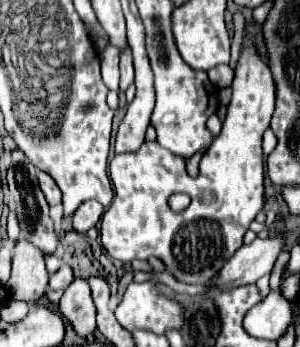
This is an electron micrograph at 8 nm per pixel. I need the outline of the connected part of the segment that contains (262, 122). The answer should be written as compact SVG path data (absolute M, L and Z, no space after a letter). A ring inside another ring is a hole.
M244 35L242 37L242 45L240 45L240 59L236 63L236 69L234 69L234 81L232 81L232 101L228 105L228 113L226 113L226 119L224 119L224 125L222 125L222 131L220 135L214 139L214 143L210 145L210 149L202 155L202 161L200 161L200 177L190 177L186 173L186 161L182 157L176 157L174 153L168 153L168 149L156 145L154 143L144 143L136 153L126 153L126 155L116 155L112 161L110 161L110 179L112 179L112 185L114 185L114 201L112 205L104 211L102 215L102 221L100 221L100 239L102 239L102 245L104 249L118 261L124 261L124 263L130 263L132 259L148 259L150 255L158 257L164 261L164 265L168 267L168 271L180 281L180 283L208 283L216 271L220 269L220 265L242 245L242 237L244 233L248 231L250 223L254 221L256 213L264 209L264 203L266 203L266 197L264 197L264 155L262 155L262 133L270 127L270 117L274 113L274 101L276 101L276 83L274 83L274 77L272 77L272 71L268 67L268 63L262 61L260 53L256 51L254 47L254 41L250 35ZM174 193L188 193L190 195L190 205L188 209L180 211L180 213L174 213L168 205L168 197L174 195Z

